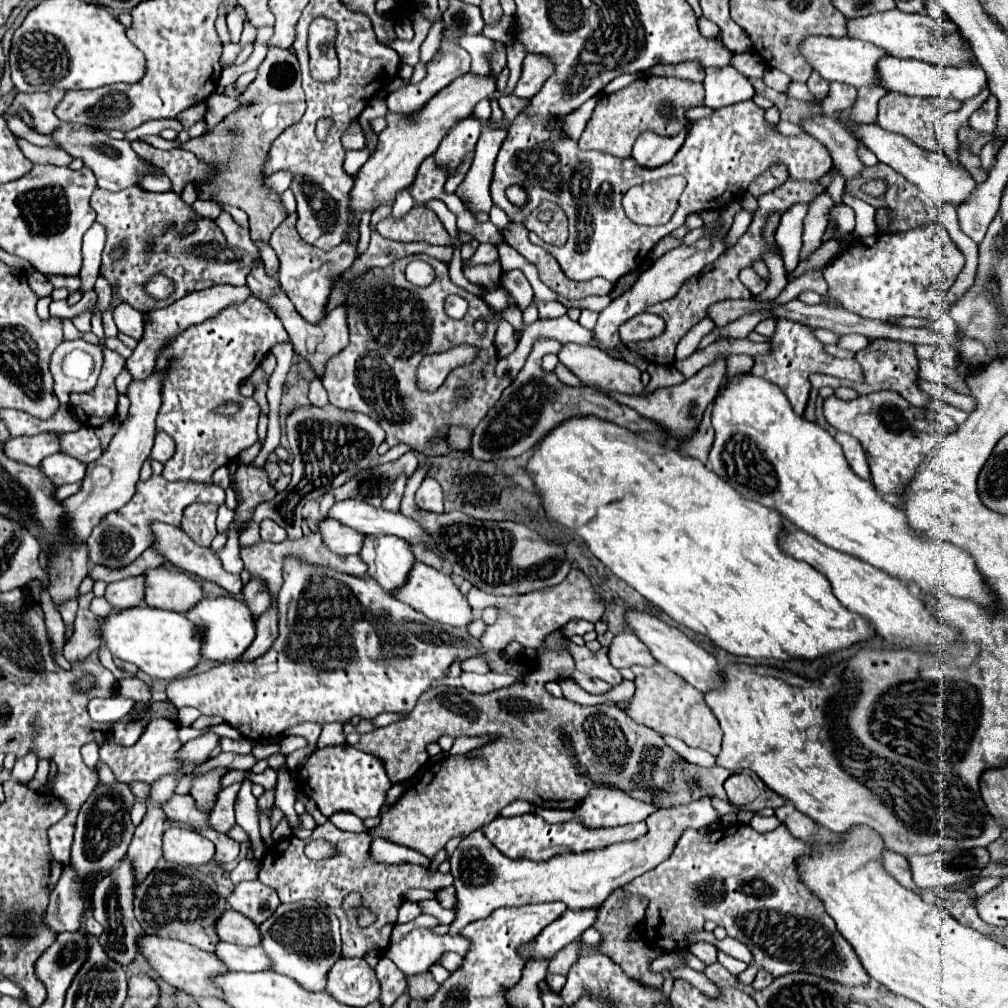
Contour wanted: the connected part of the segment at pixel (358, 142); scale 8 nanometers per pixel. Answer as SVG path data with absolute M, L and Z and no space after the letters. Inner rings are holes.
M353 121L351 123L351 127L343 133L343 147L345 149L361 149L363 147L363 131L361 131L361 127L359 127L359 123L357 121Z

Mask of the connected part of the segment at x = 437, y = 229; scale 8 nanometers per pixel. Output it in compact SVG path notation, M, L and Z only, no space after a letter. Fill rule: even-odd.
M413 207L403 219L395 221L391 217L377 223L377 231L393 241L413 243L425 241L431 245L451 245L451 239L439 221L439 217L425 207Z

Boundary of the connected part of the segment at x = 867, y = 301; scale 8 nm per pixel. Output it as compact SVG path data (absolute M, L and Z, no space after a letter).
M939 223L903 233L875 233L857 239L821 269L829 285L823 301L889 325L899 325L901 317L931 317L931 311L947 297L963 265L963 253Z

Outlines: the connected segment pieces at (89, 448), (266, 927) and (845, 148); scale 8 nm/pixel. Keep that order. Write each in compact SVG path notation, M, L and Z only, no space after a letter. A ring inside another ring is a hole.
M81 427L79 431L73 433L55 433L55 435L59 439L61 451L79 459L81 463L91 463L103 453L103 447L93 427Z
M297 901L279 905L277 911L259 925L261 947L271 959L271 969L295 979L307 991L323 991L325 975L331 965L341 957L339 919L333 911L317 901Z
M819 115L813 119L805 119L801 127L829 149L833 167L845 177L845 181L855 179L855 175L865 169L863 161L855 155L859 143L843 123Z

